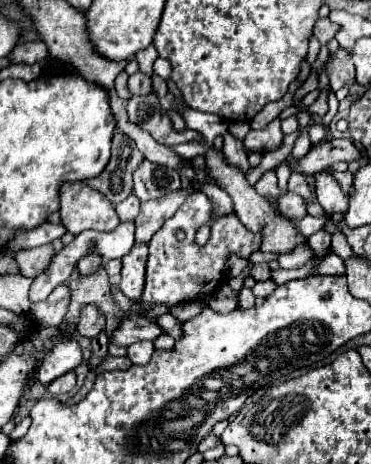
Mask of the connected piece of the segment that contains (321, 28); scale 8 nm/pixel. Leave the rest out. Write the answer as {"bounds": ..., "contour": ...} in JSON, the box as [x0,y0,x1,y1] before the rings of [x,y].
{"bounds":[313,18,339,46],"contour":[[[319,18],[319,20],[315,22],[315,26],[313,26],[313,36],[319,40],[321,46],[327,46],[329,40],[335,38],[337,30],[339,30],[339,26],[333,24],[329,18]]]}

